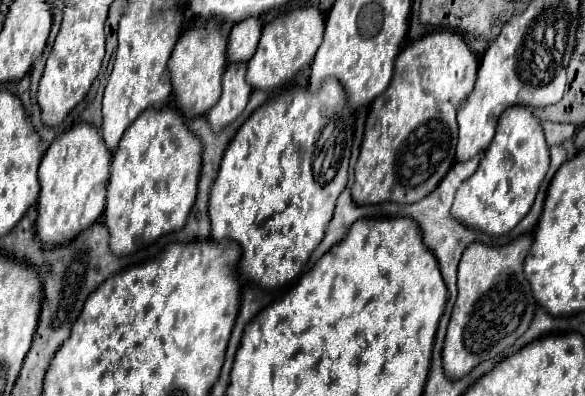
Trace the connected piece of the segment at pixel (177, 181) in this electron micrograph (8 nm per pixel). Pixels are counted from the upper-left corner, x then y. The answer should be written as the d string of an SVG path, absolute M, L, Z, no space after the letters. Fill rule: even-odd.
M172 110L142 112L124 132L112 158L104 224L110 230L110 248L116 256L132 254L164 234L184 228L200 176L200 140Z

